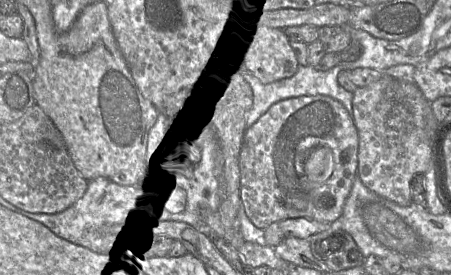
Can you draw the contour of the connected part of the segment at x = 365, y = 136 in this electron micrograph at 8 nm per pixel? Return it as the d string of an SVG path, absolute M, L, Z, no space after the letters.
M387 74L353 92L351 115L358 133L357 176L369 190L401 206L412 202L411 181L415 175L424 174L431 163L431 138L426 132L429 113L433 113L431 102L415 83L395 80Z

